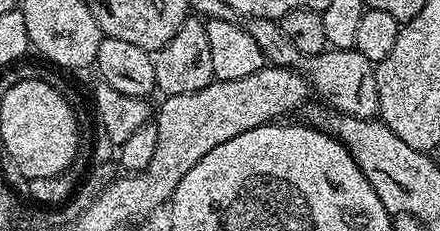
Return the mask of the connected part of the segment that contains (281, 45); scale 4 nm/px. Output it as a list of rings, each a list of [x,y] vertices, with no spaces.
[[[252,17],[246,22],[245,28],[253,37],[257,47],[261,47],[264,58],[270,64],[280,65],[286,69],[295,69],[303,74],[308,86],[336,113],[344,113],[357,119],[375,119],[379,115],[379,100],[377,99],[377,79],[375,65],[365,55],[353,49],[332,49],[306,57],[281,31],[278,20],[270,21],[264,17]]]

